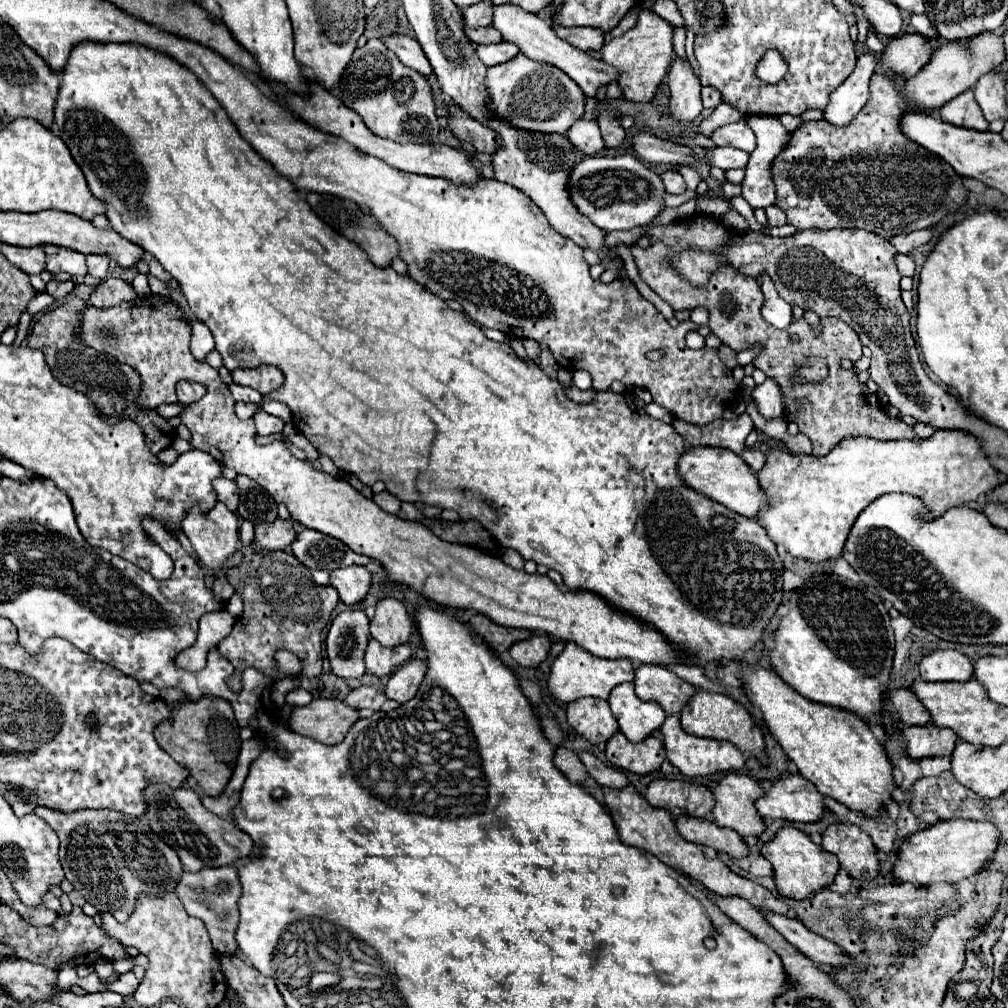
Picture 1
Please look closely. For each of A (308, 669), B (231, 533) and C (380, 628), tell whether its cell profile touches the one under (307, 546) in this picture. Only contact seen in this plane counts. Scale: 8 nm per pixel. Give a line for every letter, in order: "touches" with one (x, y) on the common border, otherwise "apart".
A: touches (298, 560)
B: apart
C: apart

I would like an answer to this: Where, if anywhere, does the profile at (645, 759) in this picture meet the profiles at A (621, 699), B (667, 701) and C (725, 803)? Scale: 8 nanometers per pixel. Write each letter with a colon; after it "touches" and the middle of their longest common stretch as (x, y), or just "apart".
A: touches (635, 741)
B: apart
C: apart

